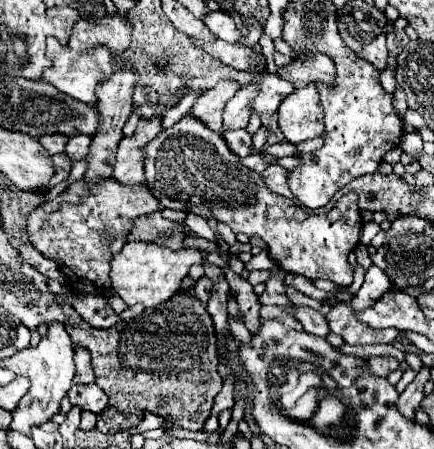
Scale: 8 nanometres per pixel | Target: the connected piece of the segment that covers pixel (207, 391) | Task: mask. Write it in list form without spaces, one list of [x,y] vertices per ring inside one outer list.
[[[180,291],[172,295],[170,301],[146,309],[140,317],[130,321],[120,321],[110,329],[80,327],[82,317],[70,307],[62,305],[66,315],[66,331],[72,337],[72,343],[86,347],[92,355],[92,367],[96,373],[96,383],[110,397],[108,407],[98,415],[98,431],[118,433],[128,431],[144,419],[144,413],[162,415],[166,421],[172,421],[188,431],[202,431],[204,421],[210,415],[214,397],[222,389],[222,377],[218,375],[218,355],[216,355],[216,333],[212,317],[208,315],[202,301],[192,291]]]

